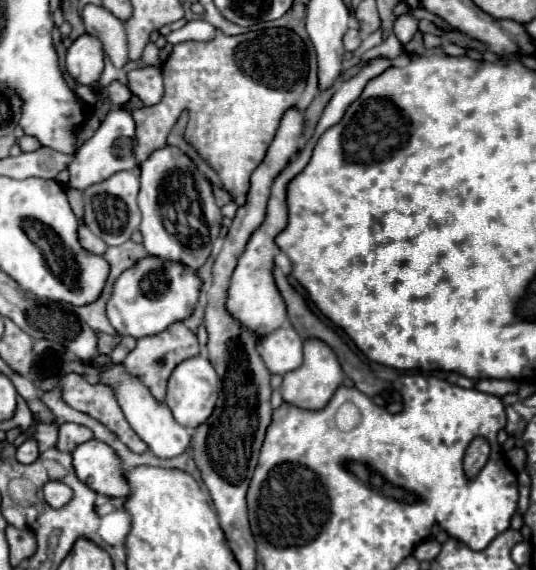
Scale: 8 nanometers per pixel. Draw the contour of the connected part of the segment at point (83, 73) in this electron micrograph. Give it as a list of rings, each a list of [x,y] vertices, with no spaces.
[[[81,34],[67,50],[67,70],[77,82],[93,86],[103,72],[103,58],[105,54],[99,38]]]

